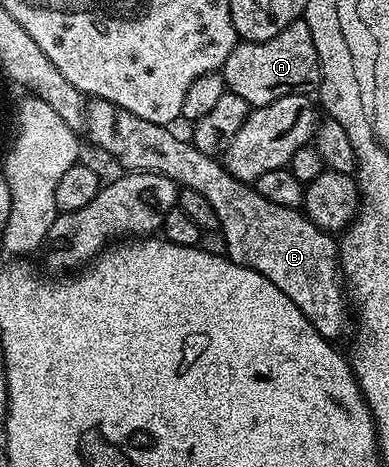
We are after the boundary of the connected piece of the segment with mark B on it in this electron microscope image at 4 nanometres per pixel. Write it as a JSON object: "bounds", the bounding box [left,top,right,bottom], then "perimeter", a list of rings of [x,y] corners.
{"bounds":[84,99,349,342],"perimeter":[[[90,99],[85,106],[85,117],[84,117],[84,127],[90,138],[90,140],[103,151],[107,152],[109,155],[113,156],[125,169],[126,171],[138,171],[138,172],[155,172],[162,176],[168,177],[174,180],[178,186],[181,188],[187,188],[191,190],[196,190],[197,194],[202,194],[206,199],[208,199],[209,204],[213,206],[213,210],[217,213],[219,231],[223,236],[224,242],[224,253],[227,258],[233,263],[241,266],[245,266],[247,269],[253,269],[254,272],[261,273],[265,278],[269,279],[269,282],[273,282],[273,286],[277,286],[277,290],[281,290],[281,294],[285,294],[293,302],[293,306],[297,306],[297,310],[301,310],[301,314],[305,314],[305,318],[309,318],[309,322],[317,330],[317,334],[321,334],[326,340],[335,342],[338,341],[338,336],[342,334],[347,328],[347,308],[349,312],[349,300],[345,295],[345,284],[341,279],[341,265],[339,263],[339,246],[336,237],[332,233],[326,232],[318,228],[316,224],[309,219],[308,216],[304,216],[299,208],[290,208],[289,206],[276,206],[274,202],[268,202],[265,198],[261,197],[261,194],[257,194],[255,188],[250,186],[246,181],[233,178],[229,174],[228,170],[222,164],[220,159],[214,156],[209,156],[203,154],[194,146],[194,144],[188,139],[179,138],[170,127],[164,124],[148,122],[143,118],[137,117],[135,114],[129,113],[117,106],[115,103],[111,103],[108,100],[96,100]]]}

